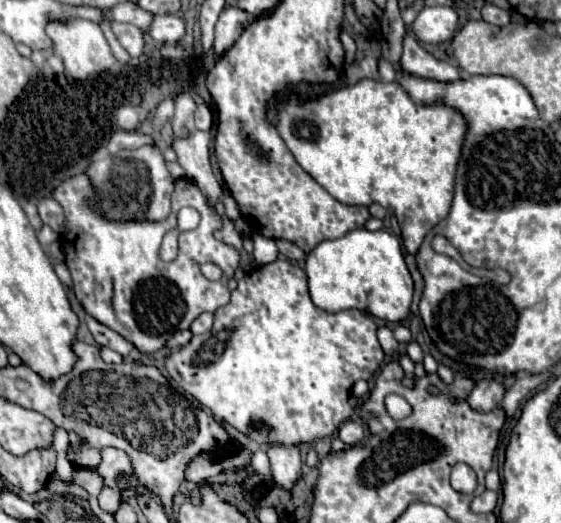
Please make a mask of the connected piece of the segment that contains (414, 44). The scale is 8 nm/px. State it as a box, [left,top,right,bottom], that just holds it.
[401,34,461,82]

